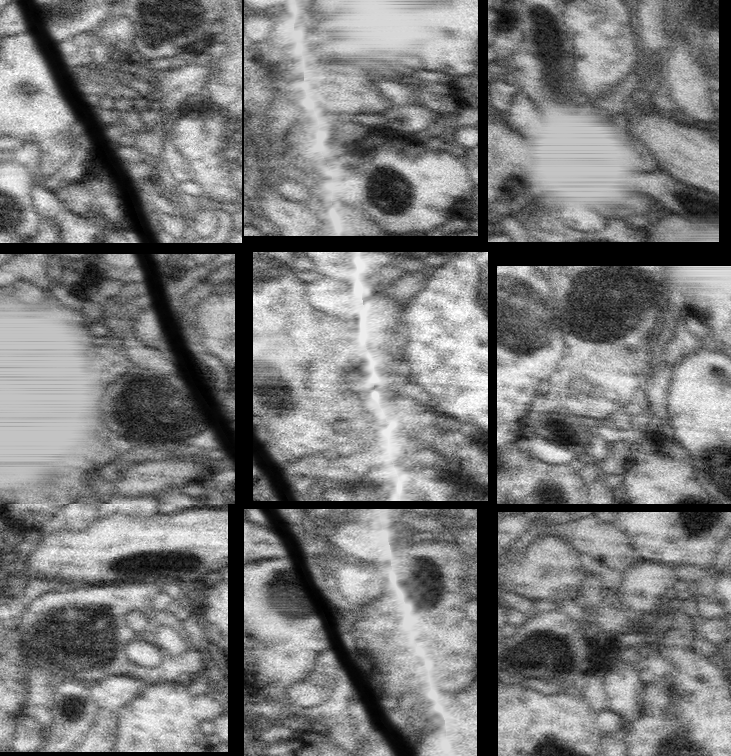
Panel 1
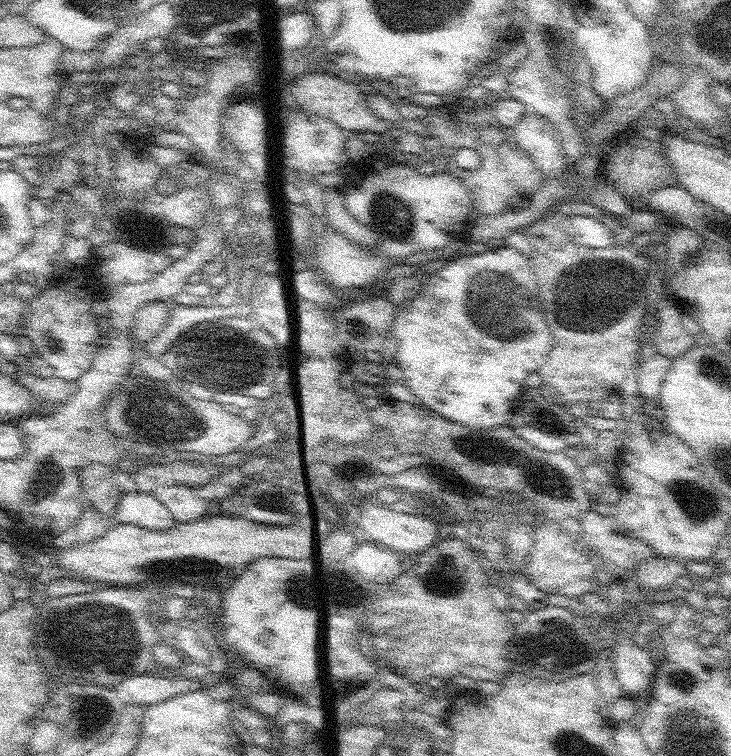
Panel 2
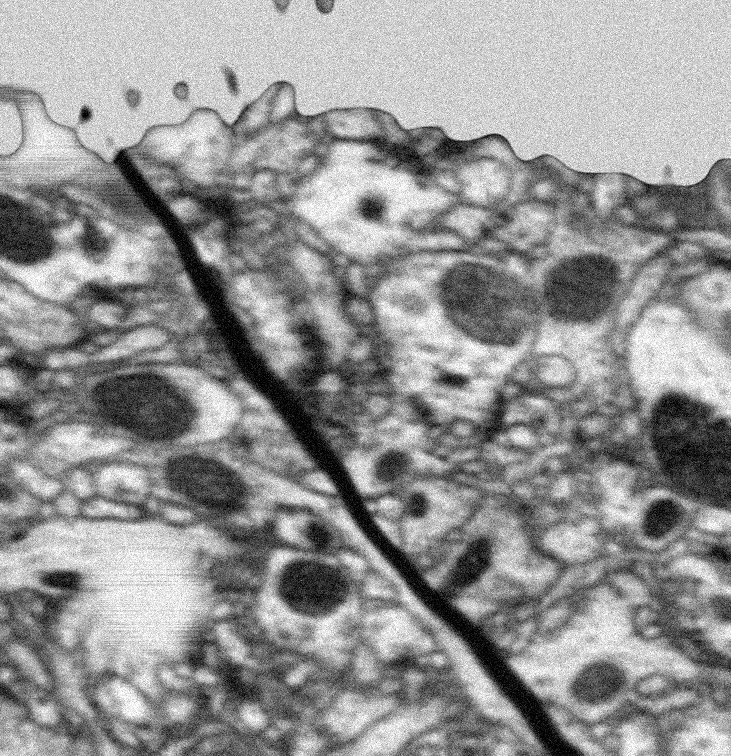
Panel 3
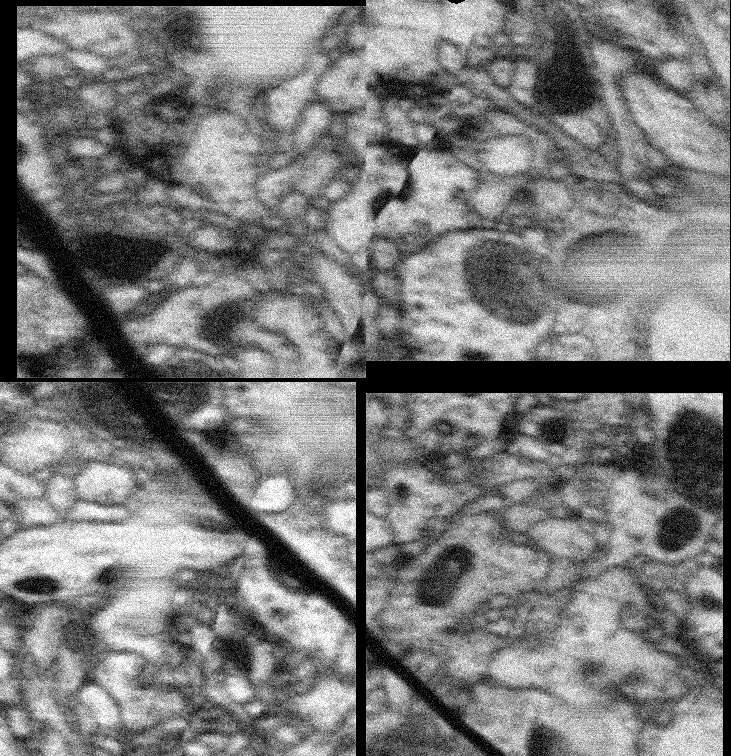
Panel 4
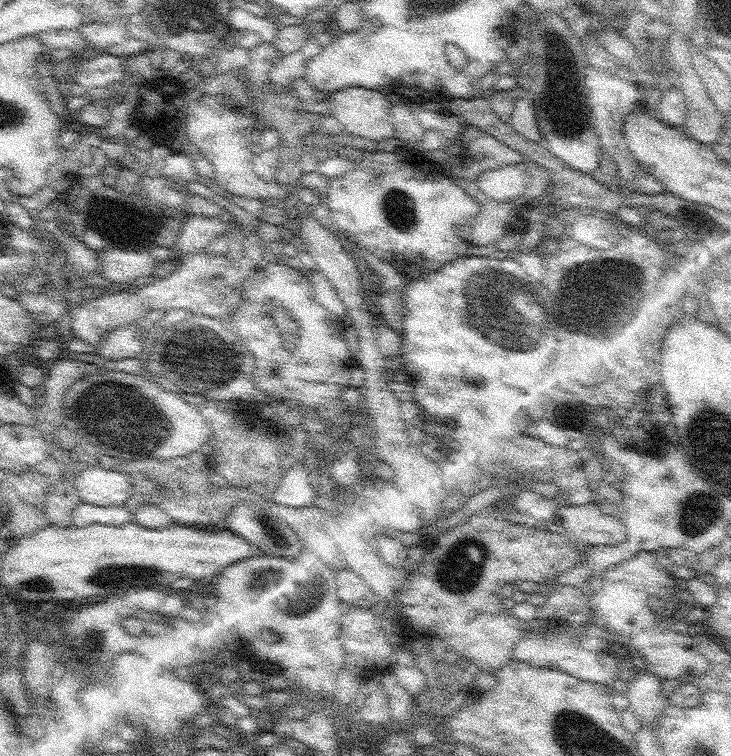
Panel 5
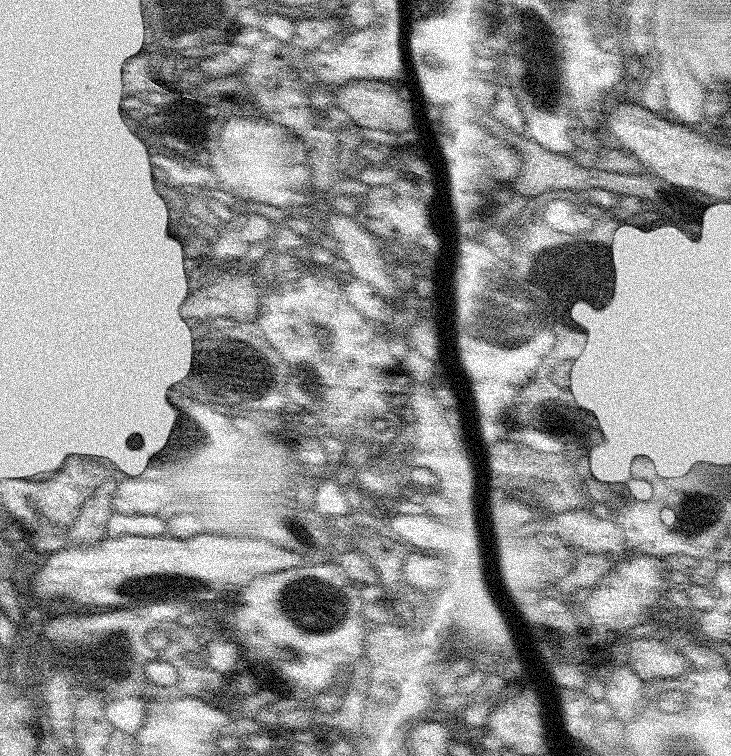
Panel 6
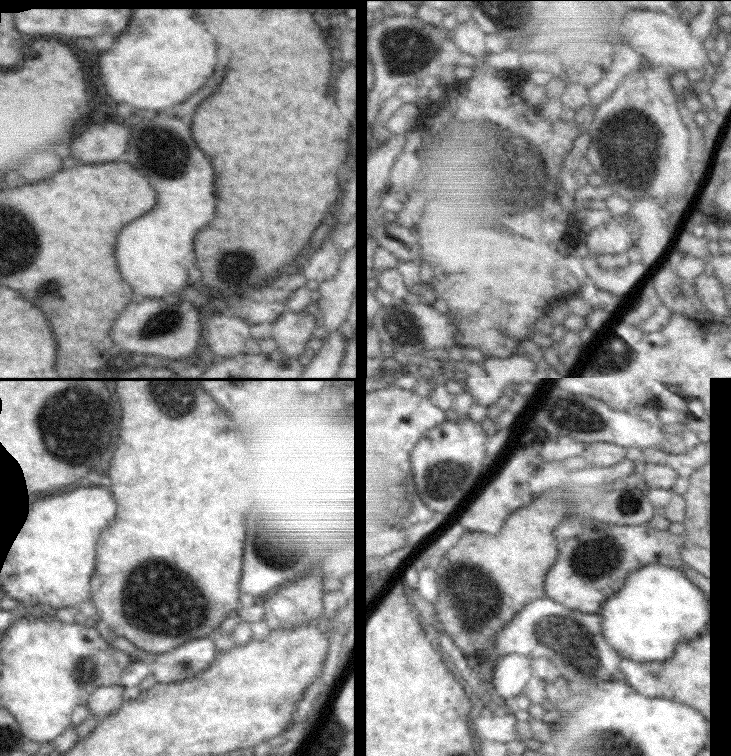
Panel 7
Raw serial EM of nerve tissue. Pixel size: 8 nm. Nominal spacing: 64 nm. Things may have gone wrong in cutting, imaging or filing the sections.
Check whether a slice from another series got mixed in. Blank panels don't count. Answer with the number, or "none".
7

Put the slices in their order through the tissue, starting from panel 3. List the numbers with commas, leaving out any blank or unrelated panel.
3, 4, 5, 6, 1, 2

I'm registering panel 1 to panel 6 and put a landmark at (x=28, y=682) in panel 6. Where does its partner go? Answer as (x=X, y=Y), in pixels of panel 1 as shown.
(x=7, y=664)

